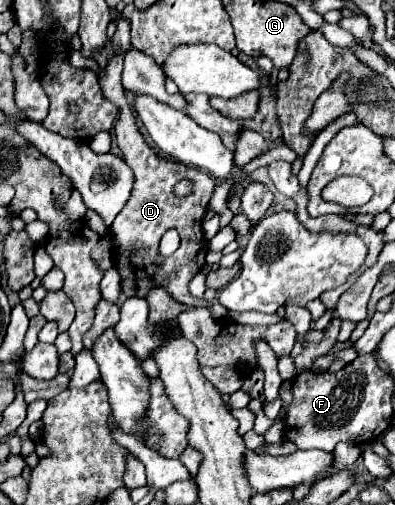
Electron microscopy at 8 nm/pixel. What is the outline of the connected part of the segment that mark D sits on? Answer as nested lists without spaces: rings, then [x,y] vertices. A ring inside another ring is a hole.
[[[111,56],[105,68],[105,76],[99,80],[103,96],[121,108],[119,120],[115,124],[115,138],[123,152],[123,160],[133,168],[135,174],[133,196],[129,198],[129,204],[119,212],[109,232],[115,268],[121,274],[121,288],[127,298],[145,298],[149,290],[163,286],[173,296],[173,300],[181,304],[208,307],[209,303],[204,298],[196,299],[189,294],[189,282],[205,266],[209,242],[205,240],[201,222],[215,188],[215,178],[207,176],[207,172],[199,168],[185,166],[181,162],[171,162],[155,154],[155,150],[145,142],[143,134],[139,132],[139,126],[135,124],[135,116],[131,112],[131,106],[125,98],[125,88],[121,84],[121,72],[123,72],[123,56]],[[179,180],[193,182],[191,194],[183,198],[177,198],[173,194],[173,186]],[[169,228],[175,228],[179,232],[181,246],[171,256],[163,258],[159,254],[159,240]]]

